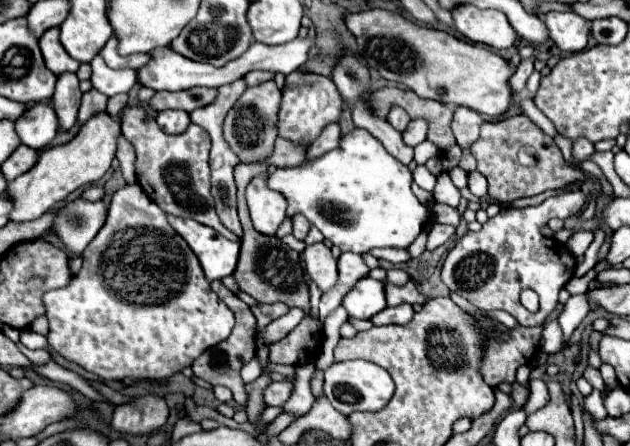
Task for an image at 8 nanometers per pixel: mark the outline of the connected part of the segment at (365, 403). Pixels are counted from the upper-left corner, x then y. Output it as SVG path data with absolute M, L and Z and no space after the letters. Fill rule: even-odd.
M362 359L342 361L342 363L334 363L326 371L324 393L330 399L332 407L342 415L350 415L354 411L380 411L384 409L384 405L388 405L388 401L394 395L394 381L390 373L378 367L376 363L362 361Z

